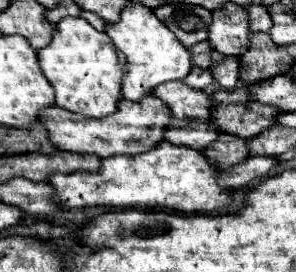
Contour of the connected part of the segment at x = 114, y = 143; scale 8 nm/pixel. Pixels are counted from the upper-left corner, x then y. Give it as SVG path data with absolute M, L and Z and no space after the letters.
M144 96L144 100L138 102L122 98L118 110L112 116L104 118L82 118L58 106L48 106L38 112L38 122L44 124L52 144L58 150L68 150L76 154L94 154L98 158L108 158L116 154L134 156L140 152L148 152L152 146L162 142L168 118L170 110L164 104L160 104L160 100L154 96Z

